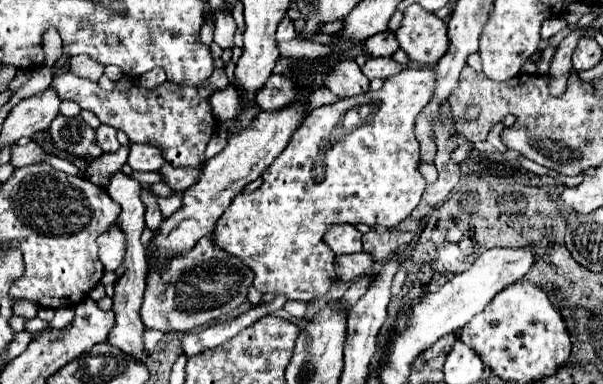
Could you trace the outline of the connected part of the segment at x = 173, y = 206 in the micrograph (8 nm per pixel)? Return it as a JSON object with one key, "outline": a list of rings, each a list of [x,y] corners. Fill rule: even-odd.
{"outline":[[[180,193],[178,195],[172,195],[172,197],[166,197],[166,199],[164,197],[158,197],[158,205],[162,209],[162,215],[168,217],[168,215],[176,213],[182,207],[182,197],[180,197]]]}

